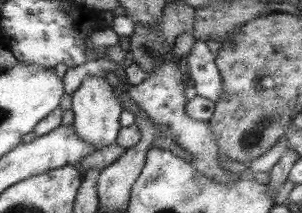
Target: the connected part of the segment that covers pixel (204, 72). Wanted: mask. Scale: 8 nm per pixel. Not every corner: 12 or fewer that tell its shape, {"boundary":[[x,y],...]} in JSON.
{"boundary":[[204,41],[187,53],[188,77],[196,95],[215,101],[220,72]]}

